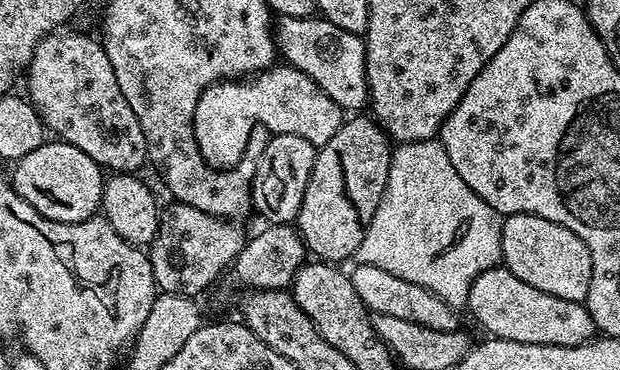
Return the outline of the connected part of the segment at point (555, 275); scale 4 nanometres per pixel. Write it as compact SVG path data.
M511 213L505 218L502 225L502 257L505 268L516 275L528 287L536 287L536 291L544 291L548 295L556 295L560 299L571 303L581 302L585 298L590 286L590 252L586 244L572 231L552 223L548 219L540 219L531 213Z

